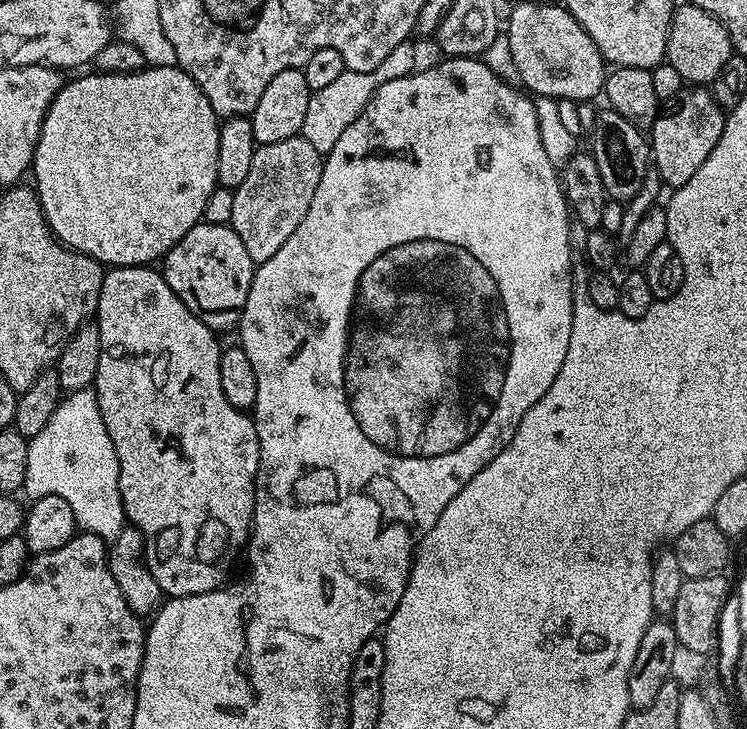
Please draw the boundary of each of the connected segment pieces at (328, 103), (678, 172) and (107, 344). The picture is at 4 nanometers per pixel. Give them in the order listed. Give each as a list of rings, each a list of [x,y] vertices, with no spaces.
[[[405,42],[394,46],[394,50],[390,50],[390,54],[386,54],[382,63],[374,66],[374,70],[365,72],[346,70],[333,84],[312,94],[310,106],[306,106],[306,119],[302,122],[300,135],[306,138],[306,142],[310,142],[310,146],[314,146],[314,150],[318,150],[322,154],[334,150],[334,142],[338,142],[338,138],[342,138],[342,130],[346,130],[346,126],[350,126],[350,122],[354,122],[358,118],[358,114],[362,114],[362,110],[366,110],[366,106],[370,102],[370,98],[374,98],[378,86],[382,86],[394,78],[408,76],[417,71],[417,68],[416,48],[412,42]]]
[[[685,86],[681,92],[674,94],[674,98],[663,101],[660,115],[650,129],[650,156],[654,161],[654,171],[660,175],[661,181],[667,187],[669,184],[669,189],[678,189],[686,182],[690,182],[690,178],[694,178],[698,166],[702,166],[702,162],[710,158],[710,150],[718,146],[718,138],[722,138],[725,119],[725,109],[720,107],[713,93],[704,86]]]
[[[109,267],[104,273],[102,294],[98,294],[94,323],[98,326],[102,338],[102,354],[98,358],[94,391],[98,406],[102,410],[102,422],[106,422],[110,442],[114,442],[114,450],[118,454],[118,486],[127,523],[142,530],[144,560],[148,564],[150,574],[154,574],[154,582],[158,582],[165,597],[179,598],[212,592],[225,583],[224,575],[227,574],[228,567],[235,562],[239,552],[241,555],[252,530],[252,511],[256,505],[256,476],[260,472],[260,443],[256,421],[247,411],[230,406],[230,402],[226,402],[226,394],[222,394],[222,378],[218,375],[222,344],[216,341],[219,340],[217,333],[208,328],[202,318],[193,314],[186,302],[182,302],[182,298],[174,294],[174,290],[170,290],[163,275],[155,267]]]

